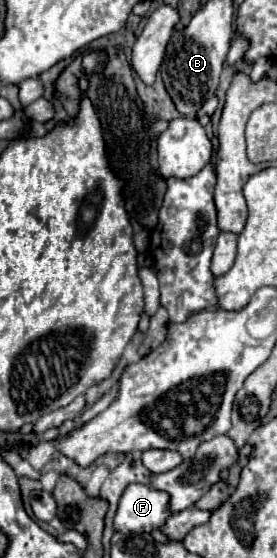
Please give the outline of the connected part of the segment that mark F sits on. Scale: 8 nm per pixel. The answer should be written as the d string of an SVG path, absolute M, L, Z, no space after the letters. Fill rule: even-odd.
M130 483L118 503L114 529L150 533L160 529L170 517L170 495L152 485Z

